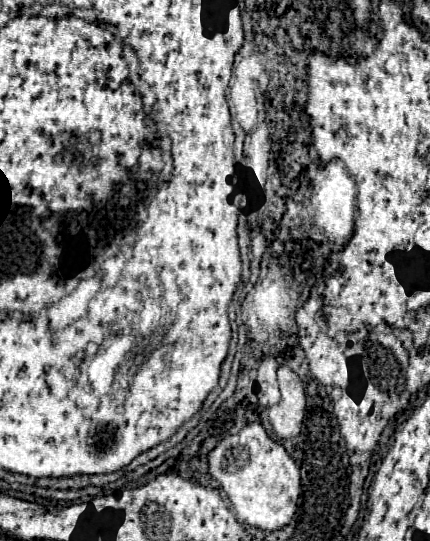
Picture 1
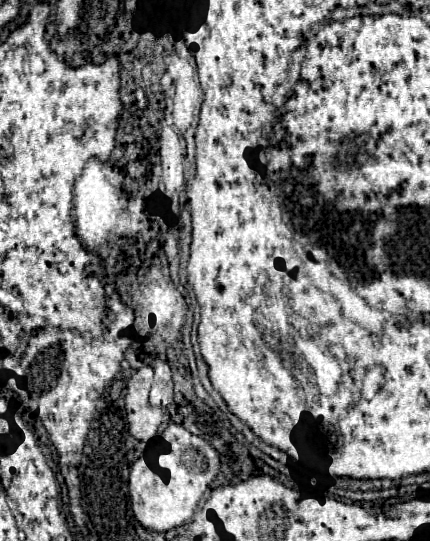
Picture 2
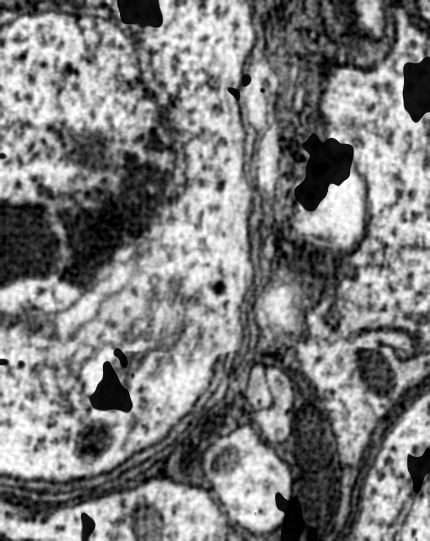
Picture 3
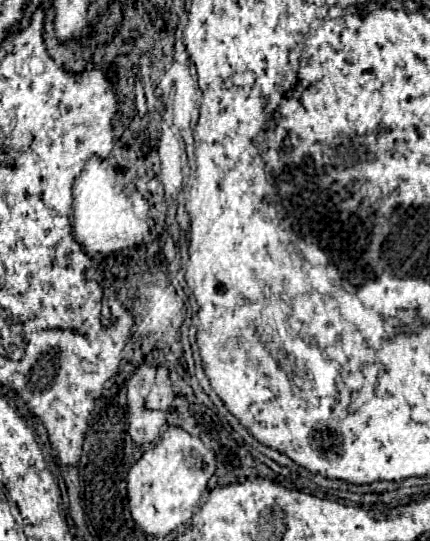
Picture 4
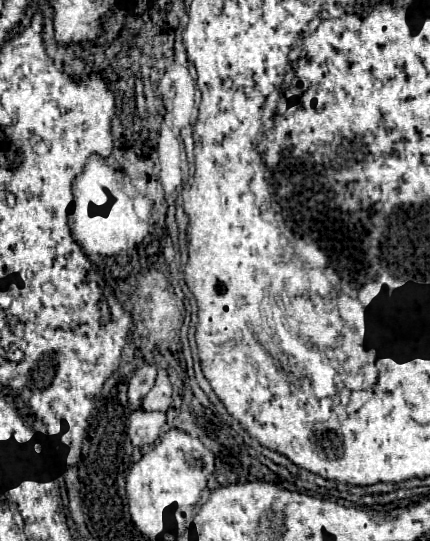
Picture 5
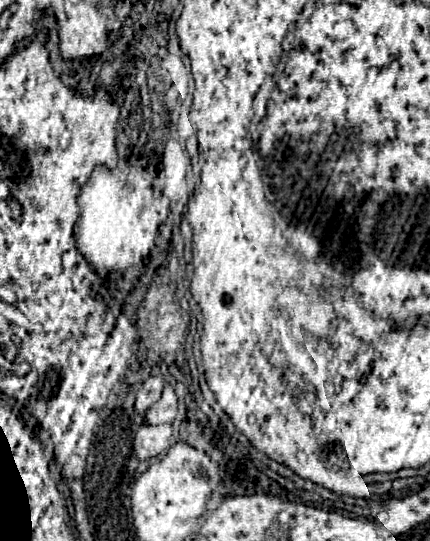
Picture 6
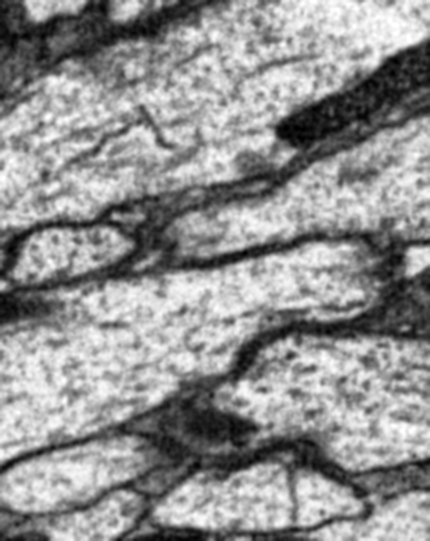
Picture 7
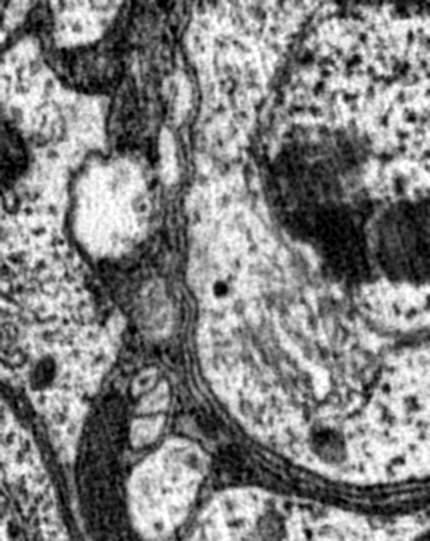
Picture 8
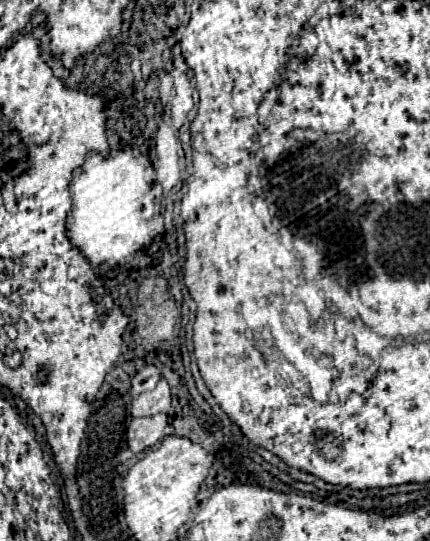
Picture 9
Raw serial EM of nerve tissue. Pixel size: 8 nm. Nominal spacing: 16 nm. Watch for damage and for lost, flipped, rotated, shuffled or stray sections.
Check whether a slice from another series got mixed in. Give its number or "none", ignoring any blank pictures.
7

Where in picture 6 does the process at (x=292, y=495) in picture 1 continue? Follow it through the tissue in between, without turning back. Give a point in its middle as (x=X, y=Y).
(x=166, y=502)

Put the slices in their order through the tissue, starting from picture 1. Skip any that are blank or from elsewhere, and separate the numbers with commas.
1, 2, 3, 4, 5, 6, 8, 9

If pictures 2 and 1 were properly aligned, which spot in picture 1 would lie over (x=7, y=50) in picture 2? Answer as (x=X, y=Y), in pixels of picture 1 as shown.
(x=422, y=50)

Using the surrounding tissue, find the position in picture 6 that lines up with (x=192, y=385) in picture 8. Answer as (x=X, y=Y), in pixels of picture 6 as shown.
(x=198, y=396)

